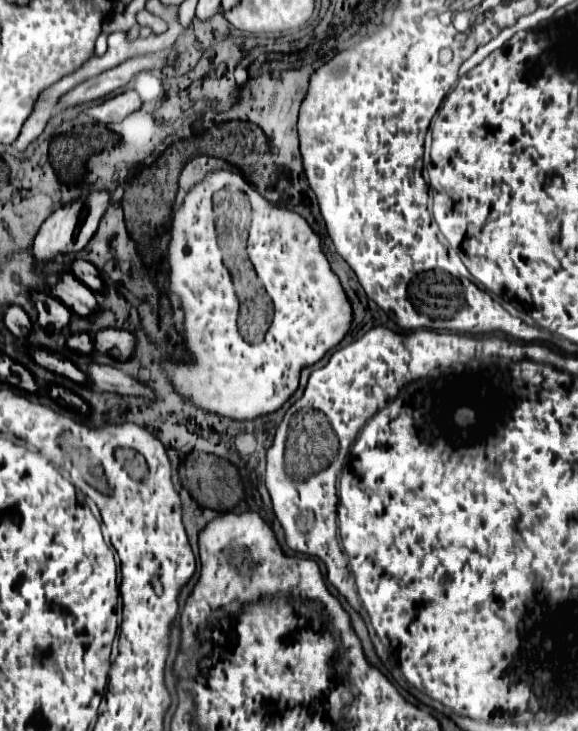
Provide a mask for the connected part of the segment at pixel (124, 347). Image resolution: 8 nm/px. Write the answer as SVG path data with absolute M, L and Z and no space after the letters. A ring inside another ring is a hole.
M100 329L92 337L94 351L106 353L116 361L126 361L134 349L134 337L122 329Z

